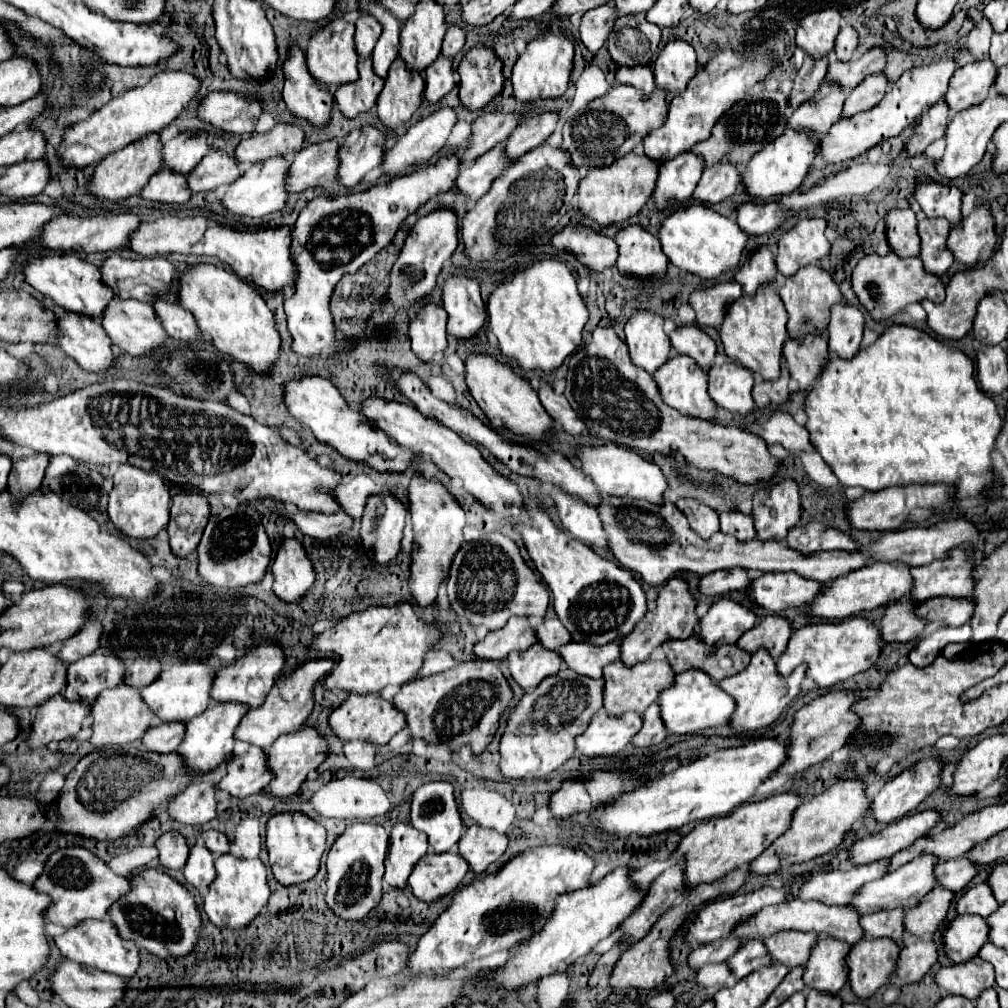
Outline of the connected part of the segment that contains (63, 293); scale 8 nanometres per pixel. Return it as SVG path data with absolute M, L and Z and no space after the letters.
M54 252L52 256L40 256L30 260L24 266L26 282L36 288L40 294L52 298L58 306L76 312L76 314L86 314L90 318L102 318L102 312L106 310L108 302L114 298L114 292L110 286L102 284L102 274L94 264L88 264L80 260L74 254L58 254Z

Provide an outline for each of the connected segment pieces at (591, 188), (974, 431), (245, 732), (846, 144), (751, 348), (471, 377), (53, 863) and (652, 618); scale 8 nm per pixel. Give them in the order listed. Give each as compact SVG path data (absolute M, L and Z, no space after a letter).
M632 152L616 160L612 166L590 168L590 172L582 178L578 188L578 212L594 220L598 228L608 228L612 224L628 220L630 216L638 214L640 208L652 196L658 178L656 172L658 172L656 162L652 162L646 156L636 156Z
M890 326L872 346L860 350L856 354L856 358L852 360L840 360L840 358L832 358L828 360L826 368L820 374L820 386L814 388L808 398L806 398L806 430L810 432L810 440L812 444L818 448L818 454L832 466L834 474L838 476L840 484L844 488L848 486L860 486L868 492L878 492L886 486L902 486L902 484L950 484L956 490L956 500L964 500L964 498L978 498L982 496L992 484L994 484L994 474L992 474L992 450L994 450L994 442L996 436L1002 430L1002 418L996 410L996 404L992 398L988 398L976 384L974 378L974 362L972 358L968 358L962 350L946 344L946 342L938 342L936 338L928 336L924 330L918 328L910 328L910 326Z
M324 658L324 660L308 660L306 664L298 666L296 670L292 670L288 674L282 674L274 682L274 686L268 692L264 704L258 706L258 708L248 710L244 714L244 718L238 724L238 730L234 732L234 738L266 750L268 746L274 744L274 740L278 736L292 734L292 732L300 730L304 726L306 718L310 716L312 706L314 706L314 702L312 702L312 688L314 688L314 684L320 678L324 678L330 672L330 668L332 668L332 660L328 660L328 658Z
M954 50L948 52L940 62L904 72L896 82L890 84L886 98L882 98L882 102L878 102L878 106L874 106L872 110L866 110L852 118L834 122L834 126L828 130L828 134L824 138L820 138L820 142L818 142L818 148L820 148L818 156L824 158L828 164L838 164L838 162L844 162L846 158L848 160L856 158L856 156L868 152L878 142L898 136L906 126L914 124L914 120L924 112L924 108L928 104L936 104L938 100L944 98L944 94L948 90L948 80L952 78L952 74L956 70L952 54L954 54Z
M762 286L754 298L742 296L736 300L728 308L726 320L720 328L720 340L726 356L748 370L758 372L764 380L776 380L780 376L780 358L786 338L786 308L782 306L774 286Z
M470 354L466 358L466 382L472 398L484 410L486 418L500 418L504 430L524 436L536 442L544 442L546 436L554 430L554 420L542 408L538 394L530 388L530 384L518 378L512 368L500 364L492 354Z
M58 848L50 854L44 874L34 882L38 892L52 898L52 906L46 910L46 918L64 928L76 926L84 920L106 920L110 906L130 892L130 880L114 874L104 860L88 852L86 848Z
M680 578L668 580L656 598L656 608L648 610L646 616L642 618L642 622L638 622L638 626L634 626L634 630L626 638L620 640L620 660L626 666L634 666L638 662L644 662L644 658L648 658L650 652L656 646L664 644L666 640L688 638L698 624L698 616L694 610L696 610L696 600L694 600L688 584Z

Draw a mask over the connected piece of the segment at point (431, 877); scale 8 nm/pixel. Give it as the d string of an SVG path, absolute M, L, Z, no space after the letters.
M428 852L418 860L414 872L410 874L408 886L412 894L422 902L434 902L450 892L454 892L468 872L468 864L458 852L434 854Z

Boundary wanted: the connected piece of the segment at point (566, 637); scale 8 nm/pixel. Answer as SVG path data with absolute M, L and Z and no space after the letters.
M558 618L554 620L544 620L538 628L536 628L536 640L546 646L546 650L558 650L560 646L564 646L566 642L572 640L570 632L562 626L562 622Z

